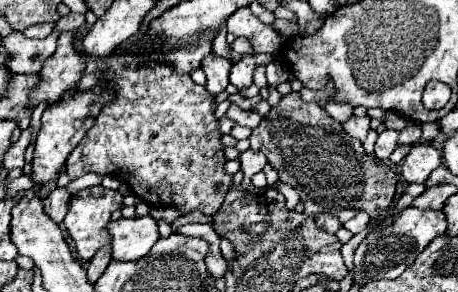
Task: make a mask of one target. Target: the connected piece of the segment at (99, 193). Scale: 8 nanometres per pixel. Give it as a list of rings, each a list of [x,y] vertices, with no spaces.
[[[91,186],[91,188],[85,188],[85,190],[77,192],[75,196],[71,196],[69,212],[63,218],[63,226],[67,228],[69,236],[73,238],[75,246],[77,246],[77,254],[83,262],[89,262],[101,246],[109,244],[111,236],[107,232],[107,224],[111,220],[111,214],[123,206],[121,202],[123,202],[123,196],[117,190],[107,190],[103,186]]]

